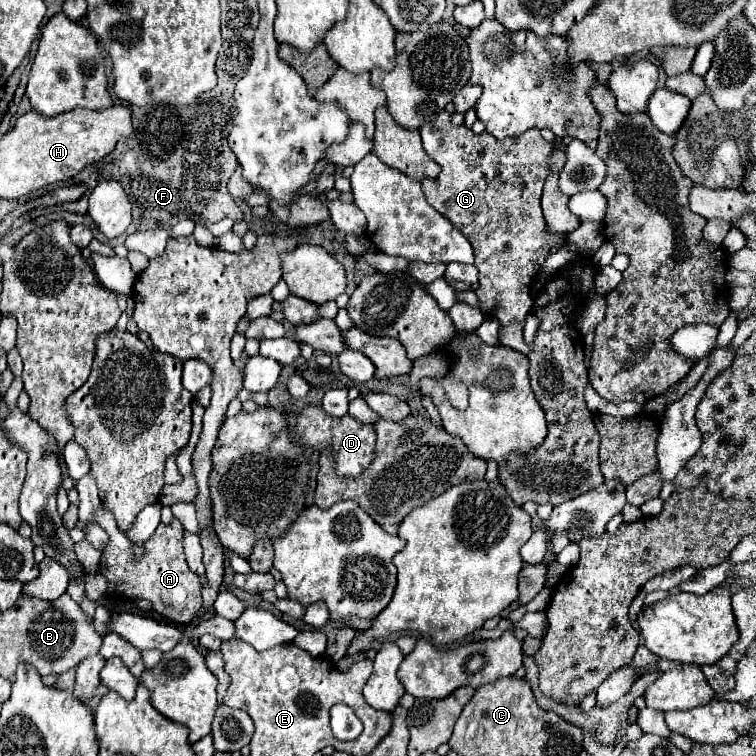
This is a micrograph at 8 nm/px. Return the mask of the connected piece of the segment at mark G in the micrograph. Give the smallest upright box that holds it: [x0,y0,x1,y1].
[420,110,568,328]

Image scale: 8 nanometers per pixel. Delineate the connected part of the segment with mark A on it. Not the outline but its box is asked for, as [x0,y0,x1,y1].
[96,504,202,624]

